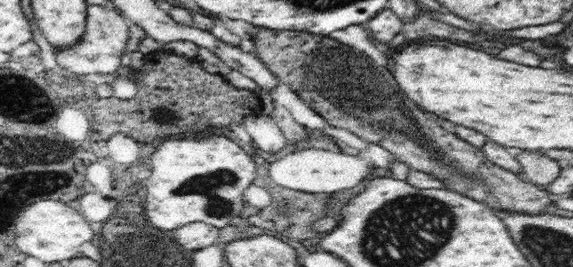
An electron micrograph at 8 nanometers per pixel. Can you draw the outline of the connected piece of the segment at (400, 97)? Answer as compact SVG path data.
M259 28L251 40L255 42L255 56L267 64L279 82L291 86L299 98L309 102L315 112L333 126L351 130L361 140L387 148L397 162L405 162L411 170L431 174L443 180L447 188L455 188L495 212L535 216L555 210L555 198L547 188L521 182L515 172L489 162L481 148L441 128L437 122L439 116L427 116L425 110L401 90L389 68L379 68L379 64L353 46L311 32L267 28Z

